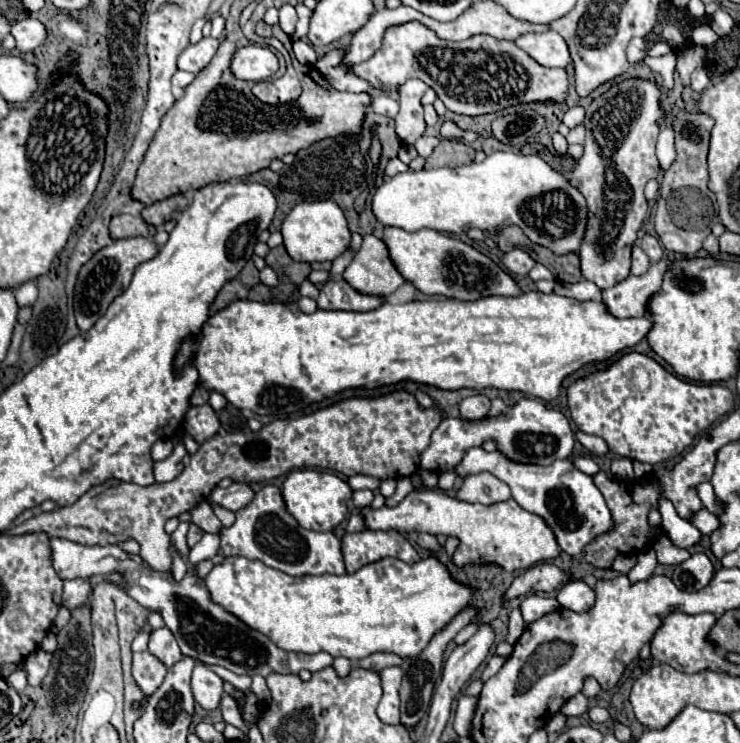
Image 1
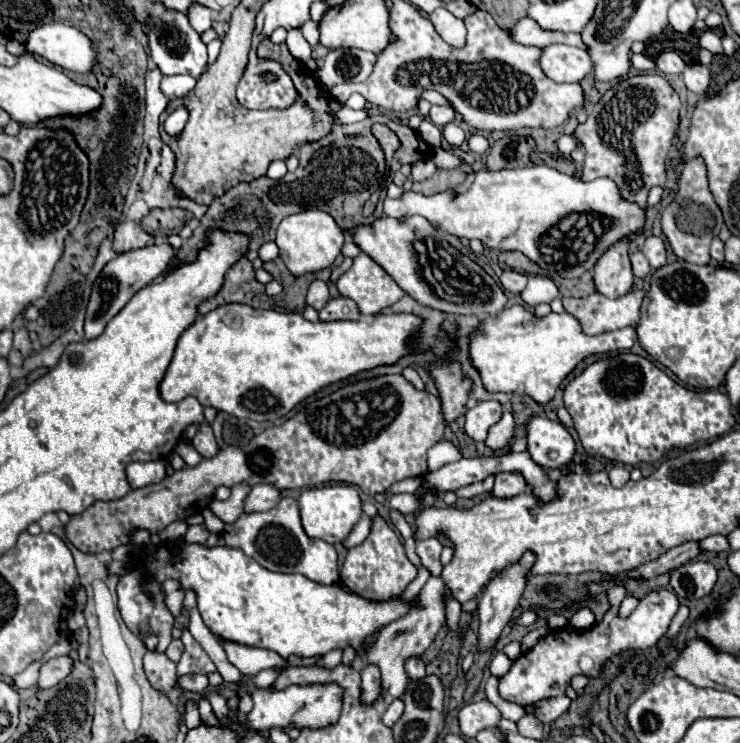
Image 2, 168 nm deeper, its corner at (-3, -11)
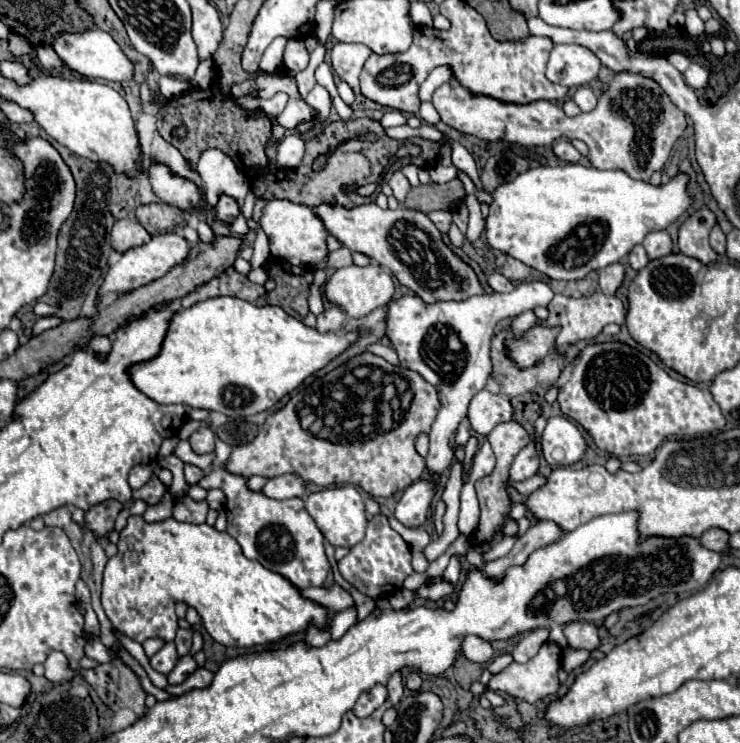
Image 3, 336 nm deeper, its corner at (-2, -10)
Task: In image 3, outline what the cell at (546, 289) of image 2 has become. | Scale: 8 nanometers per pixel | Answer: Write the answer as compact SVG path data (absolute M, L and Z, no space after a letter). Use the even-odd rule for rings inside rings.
M544 281L518 283L510 293L478 295L466 301L438 301L434 305L424 303L416 295L406 295L388 303L388 339L392 341L402 367L420 373L430 385L438 389L440 411L430 431L430 451L426 455L426 467L432 475L444 473L454 451L450 437L466 417L468 403L484 389L490 377L490 339L498 321L516 317L534 307L548 307L554 293Z

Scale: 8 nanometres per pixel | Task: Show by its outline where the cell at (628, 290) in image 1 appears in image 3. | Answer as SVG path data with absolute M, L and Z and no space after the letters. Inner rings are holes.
M596 291L590 297L578 297L578 299L566 297L566 295L554 295L552 303L548 305L548 311L550 311L548 321L538 321L538 323L548 325L548 327L552 327L552 325L562 327L560 335L556 337L558 347L564 347L564 345L570 345L570 343L576 343L576 341L584 341L584 339L594 339L610 323L616 323L616 325L626 323L626 307L624 307L624 303L614 295L612 297L604 295L602 291Z

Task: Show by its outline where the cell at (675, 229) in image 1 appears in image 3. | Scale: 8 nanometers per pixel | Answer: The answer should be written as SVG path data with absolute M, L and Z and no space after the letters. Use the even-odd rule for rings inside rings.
M702 207L688 215L678 227L678 247L680 253L698 259L700 263L716 261L716 253L708 245L708 233L716 225L716 213Z

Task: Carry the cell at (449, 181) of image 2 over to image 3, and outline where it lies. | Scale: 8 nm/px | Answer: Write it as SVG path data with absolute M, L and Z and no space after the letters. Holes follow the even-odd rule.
M452 179L444 185L428 183L412 187L406 197L406 207L422 213L430 213L436 209L450 209L450 203L458 203L466 195L460 179Z

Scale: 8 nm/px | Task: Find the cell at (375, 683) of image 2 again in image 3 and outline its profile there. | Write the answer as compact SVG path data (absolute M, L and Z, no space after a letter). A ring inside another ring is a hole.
M376 685L360 695L352 711L356 717L368 717L384 703L384 699L386 699L386 685Z

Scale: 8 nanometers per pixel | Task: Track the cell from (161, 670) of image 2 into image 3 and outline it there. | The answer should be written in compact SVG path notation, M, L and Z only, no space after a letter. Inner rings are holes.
M166 643L154 657L150 657L150 663L158 673L168 675L172 671L172 667L178 663L178 655L176 655L174 643Z

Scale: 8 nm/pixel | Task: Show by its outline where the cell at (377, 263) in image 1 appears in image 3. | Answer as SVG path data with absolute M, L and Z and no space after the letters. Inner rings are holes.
M370 263L366 267L358 267L358 265L348 265L342 269L336 269L332 273L332 277L326 281L326 297L342 307L350 317L360 319L364 315L368 315L370 311L374 311L376 307L388 305L394 297L394 281L390 277L388 271L384 271L378 263Z

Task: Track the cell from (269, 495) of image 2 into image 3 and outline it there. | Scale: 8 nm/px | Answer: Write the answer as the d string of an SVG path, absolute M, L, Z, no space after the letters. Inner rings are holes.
M280 475L266 481L262 493L270 499L288 499L288 497L304 497L304 481L298 475Z

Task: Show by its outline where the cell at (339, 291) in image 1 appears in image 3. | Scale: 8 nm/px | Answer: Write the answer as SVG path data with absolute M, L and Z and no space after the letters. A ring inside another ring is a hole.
M330 305L330 307L326 307L326 309L318 315L318 325L316 325L316 329L322 331L322 333L326 333L326 331L338 331L338 329L344 327L344 319L346 319L346 313L344 313L340 307Z

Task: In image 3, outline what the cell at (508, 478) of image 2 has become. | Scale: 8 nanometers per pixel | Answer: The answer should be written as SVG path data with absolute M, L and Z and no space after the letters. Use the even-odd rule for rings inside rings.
M528 443L510 467L510 481L524 481L538 471L538 451L534 443Z

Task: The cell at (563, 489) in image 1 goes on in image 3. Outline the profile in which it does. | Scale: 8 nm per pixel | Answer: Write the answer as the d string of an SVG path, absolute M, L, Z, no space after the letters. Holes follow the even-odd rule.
M434 477L412 483L396 503L396 519L406 527L420 527L426 521L432 497L436 493Z

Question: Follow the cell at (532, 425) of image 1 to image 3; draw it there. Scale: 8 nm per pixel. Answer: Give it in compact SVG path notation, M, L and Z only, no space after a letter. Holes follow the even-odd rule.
M550 417L540 437L540 449L544 459L552 465L572 465L582 459L586 441L578 427L566 417Z

